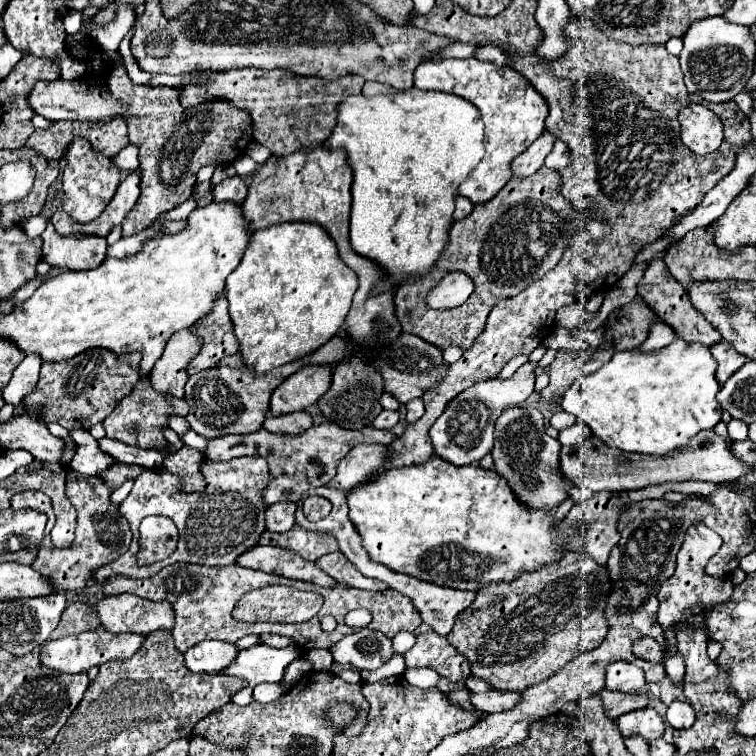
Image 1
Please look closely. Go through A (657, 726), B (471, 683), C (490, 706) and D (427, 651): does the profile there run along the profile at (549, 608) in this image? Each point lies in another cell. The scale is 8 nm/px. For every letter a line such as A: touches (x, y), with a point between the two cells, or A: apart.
A: apart
B: touches (484, 680)
C: touches (507, 690)
D: touches (460, 653)

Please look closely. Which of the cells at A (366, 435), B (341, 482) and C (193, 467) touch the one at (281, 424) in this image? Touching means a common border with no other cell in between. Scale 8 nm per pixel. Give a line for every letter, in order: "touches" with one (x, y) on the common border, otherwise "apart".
A: touches (286, 434)
B: apart
C: apart

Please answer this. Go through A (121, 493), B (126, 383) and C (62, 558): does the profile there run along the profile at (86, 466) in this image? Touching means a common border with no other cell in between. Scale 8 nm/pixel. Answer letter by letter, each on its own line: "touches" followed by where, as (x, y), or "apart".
A: apart
B: touches (79, 429)
C: touches (82, 473)

